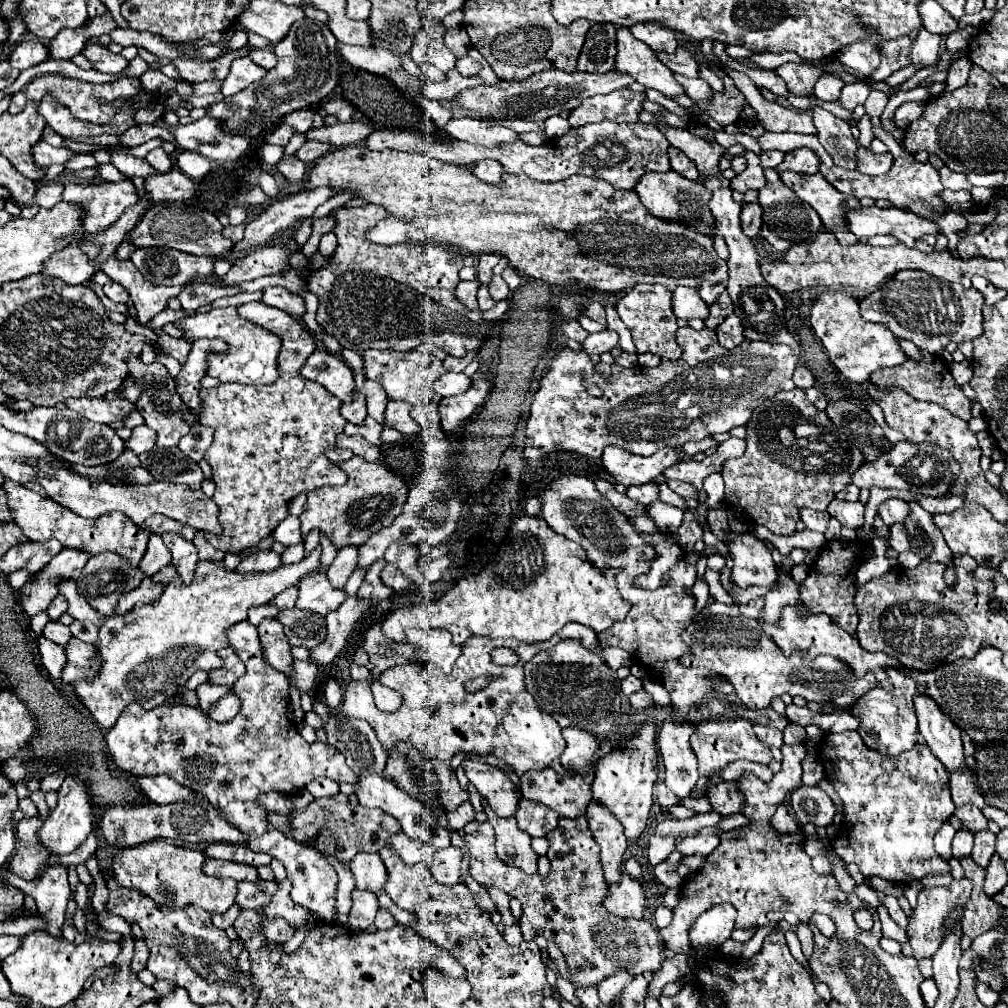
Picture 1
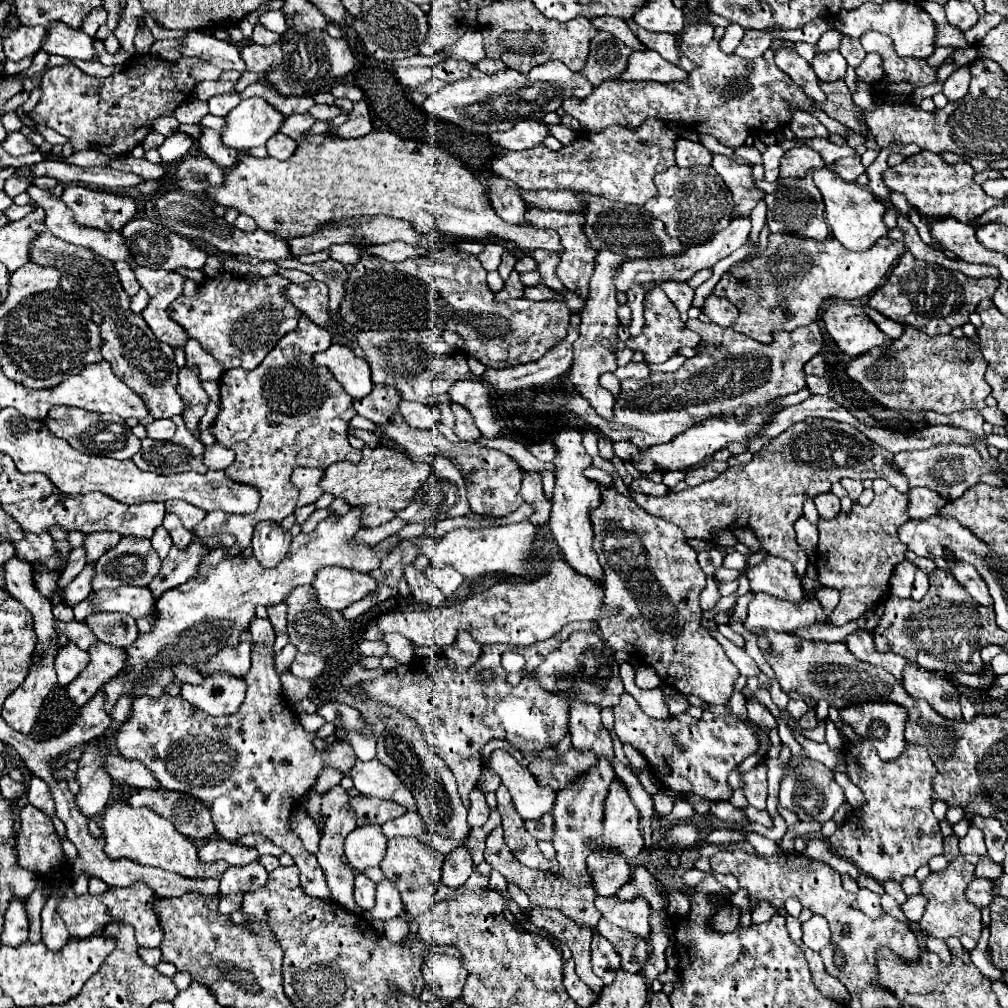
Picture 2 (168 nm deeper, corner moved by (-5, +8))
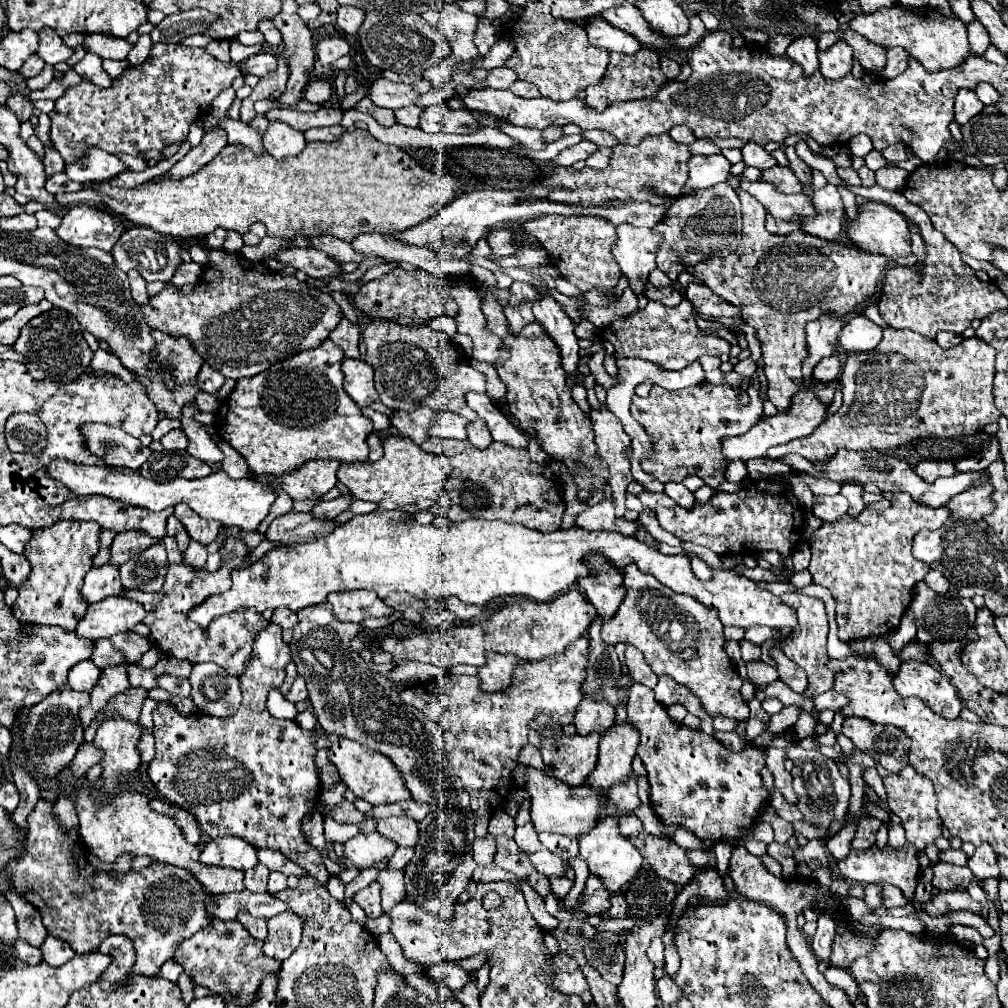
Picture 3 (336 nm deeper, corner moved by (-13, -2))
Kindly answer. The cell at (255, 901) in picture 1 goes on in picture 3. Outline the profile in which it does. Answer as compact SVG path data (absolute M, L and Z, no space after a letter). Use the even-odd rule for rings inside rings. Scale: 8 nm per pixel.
M256 864L252 870L246 870L244 874L246 874L246 878L244 878L246 890L250 890L250 892L266 892L266 882L268 882L268 874L270 874L270 870L266 866Z

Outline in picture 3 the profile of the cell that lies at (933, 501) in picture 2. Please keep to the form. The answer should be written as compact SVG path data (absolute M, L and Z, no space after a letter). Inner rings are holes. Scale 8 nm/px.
M986 484L980 488L970 488L956 498L952 498L946 508L950 510L952 518L972 518L972 520L982 520L988 516L994 506L992 506L992 492L994 486Z

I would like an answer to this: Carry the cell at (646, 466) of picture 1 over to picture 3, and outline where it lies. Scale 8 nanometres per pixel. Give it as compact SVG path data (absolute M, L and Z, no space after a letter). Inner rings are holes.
M800 390L792 398L790 412L768 416L764 420L758 420L746 434L734 436L734 438L726 438L724 440L724 446L722 446L724 456L728 460L734 460L734 458L742 458L742 460L748 460L748 458L764 458L768 448L778 446L778 444L786 444L786 442L790 442L794 438L804 438L804 436L812 434L824 422L826 414L828 414L828 408L830 408L830 404L822 402L812 390Z

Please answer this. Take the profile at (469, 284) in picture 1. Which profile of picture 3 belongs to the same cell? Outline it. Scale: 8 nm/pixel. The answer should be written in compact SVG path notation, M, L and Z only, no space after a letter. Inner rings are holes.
M508 228L492 230L492 234L488 234L488 244L492 248L492 254L496 254L496 256L512 256L512 254L516 254L514 244L512 244L512 234L510 234Z

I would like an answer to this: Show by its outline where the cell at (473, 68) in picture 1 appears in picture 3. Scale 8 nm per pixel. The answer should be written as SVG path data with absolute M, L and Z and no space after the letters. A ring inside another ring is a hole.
M518 80L510 86L510 90L522 98L540 98L540 92L536 90L536 86L532 86L530 82L524 82L524 80Z

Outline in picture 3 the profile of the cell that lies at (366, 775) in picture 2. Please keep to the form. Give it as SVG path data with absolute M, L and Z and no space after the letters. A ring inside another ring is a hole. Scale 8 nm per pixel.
M338 738L328 750L328 760L336 766L340 778L344 780L348 790L352 790L356 794L356 798L362 798L362 800L370 802L372 806L388 804L388 802L400 802L400 800L410 798L410 792L404 786L404 778L400 778L400 772L392 766L390 758L386 758L380 752L368 750L366 746L354 742L354 740Z

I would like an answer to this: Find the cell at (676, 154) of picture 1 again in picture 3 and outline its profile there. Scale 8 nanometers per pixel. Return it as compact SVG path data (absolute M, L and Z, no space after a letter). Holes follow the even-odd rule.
M692 156L690 162L690 178L686 182L688 190L700 190L700 188L710 188L720 182L726 182L732 164L722 156Z

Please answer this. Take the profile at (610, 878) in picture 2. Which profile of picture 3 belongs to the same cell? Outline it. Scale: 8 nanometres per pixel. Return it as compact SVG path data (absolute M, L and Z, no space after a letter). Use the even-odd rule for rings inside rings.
M588 876L586 880L586 886L578 898L578 904L568 908L562 904L560 900L560 906L566 910L566 912L584 912L586 916L594 916L594 914L600 914L604 912L608 906L610 906L610 892L604 888L604 884L600 882L600 878L594 878L594 876Z

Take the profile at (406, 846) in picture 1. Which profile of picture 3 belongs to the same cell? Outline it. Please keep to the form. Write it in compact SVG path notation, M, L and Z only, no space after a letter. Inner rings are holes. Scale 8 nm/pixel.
M376 818L376 830L394 840L398 846L416 846L418 844L418 822L412 818Z

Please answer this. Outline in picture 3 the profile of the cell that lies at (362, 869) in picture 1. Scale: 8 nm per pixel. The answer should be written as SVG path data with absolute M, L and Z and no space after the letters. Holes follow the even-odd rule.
M358 832L354 838L346 840L344 844L344 854L346 858L356 866L356 868L372 868L376 862L382 862L384 858L392 858L396 850L394 842L388 842L378 832L362 834Z

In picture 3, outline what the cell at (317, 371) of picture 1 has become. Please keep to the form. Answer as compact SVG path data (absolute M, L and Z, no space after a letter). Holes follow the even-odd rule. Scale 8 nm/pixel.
M344 358L342 372L344 372L344 390L358 406L370 406L386 416L392 416L392 410L384 406L376 394L374 374L372 374L374 370L372 366L368 366L368 362Z

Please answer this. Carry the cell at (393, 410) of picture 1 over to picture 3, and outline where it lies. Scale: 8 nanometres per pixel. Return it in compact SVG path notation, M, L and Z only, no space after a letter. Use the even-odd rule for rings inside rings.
M440 412L438 420L432 428L434 436L440 438L456 438L456 440L466 440L468 432L466 432L466 424L468 420L460 414L452 414L452 412Z

